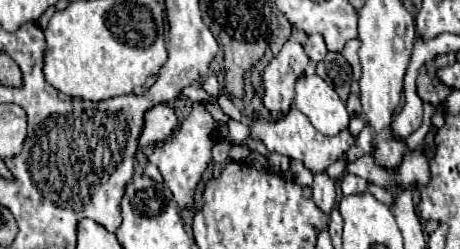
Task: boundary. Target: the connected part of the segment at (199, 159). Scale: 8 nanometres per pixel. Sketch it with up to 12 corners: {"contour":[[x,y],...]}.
{"contour":[[205,105],[151,147],[179,209],[213,159],[217,121]]}

